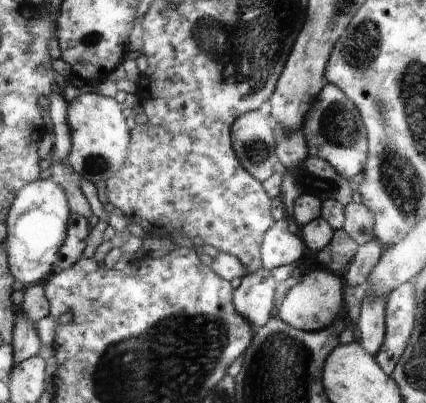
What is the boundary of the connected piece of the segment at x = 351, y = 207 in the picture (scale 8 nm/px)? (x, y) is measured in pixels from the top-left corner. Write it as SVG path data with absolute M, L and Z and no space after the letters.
M348 203L344 210L343 229L357 245L370 242L374 236L374 212L362 203Z

